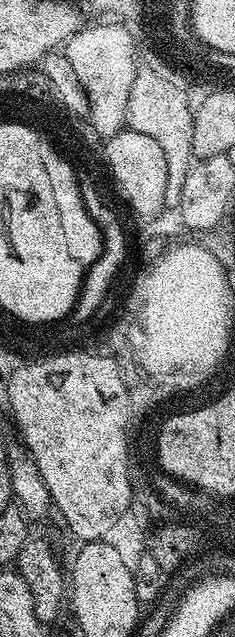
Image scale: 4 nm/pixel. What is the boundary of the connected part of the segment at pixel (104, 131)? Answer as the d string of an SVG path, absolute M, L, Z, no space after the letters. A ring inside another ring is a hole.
M114 28L96 29L76 36L69 47L67 59L77 76L77 83L85 88L89 100L91 127L96 136L108 139L126 128L122 120L122 106L125 105L126 89L129 89L132 53L126 41Z

